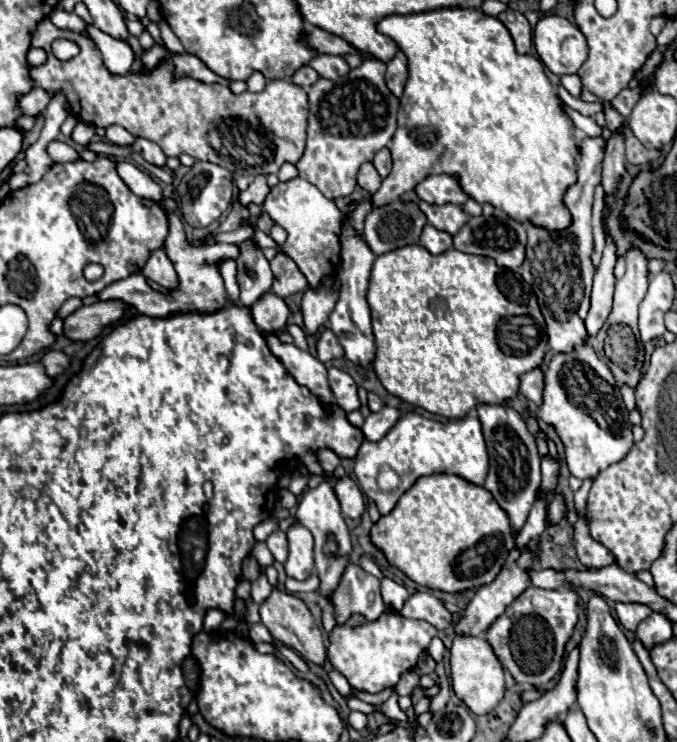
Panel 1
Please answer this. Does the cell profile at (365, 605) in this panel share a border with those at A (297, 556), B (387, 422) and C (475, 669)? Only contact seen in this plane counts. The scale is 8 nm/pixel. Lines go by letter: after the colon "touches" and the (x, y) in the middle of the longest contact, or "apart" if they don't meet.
A: apart
B: apart
C: apart

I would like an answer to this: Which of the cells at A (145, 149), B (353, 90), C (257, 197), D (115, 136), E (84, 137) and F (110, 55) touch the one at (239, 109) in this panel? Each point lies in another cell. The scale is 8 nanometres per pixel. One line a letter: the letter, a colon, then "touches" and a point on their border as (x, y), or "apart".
A: touches (155, 143)
B: touches (306, 126)
C: touches (258, 175)
D: touches (123, 127)
E: touches (87, 122)
F: touches (103, 60)

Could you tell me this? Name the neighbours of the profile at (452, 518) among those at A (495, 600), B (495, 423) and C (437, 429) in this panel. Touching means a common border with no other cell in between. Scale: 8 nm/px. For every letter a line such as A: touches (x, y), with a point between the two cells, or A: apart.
A: touches (491, 581)
B: touches (502, 506)
C: touches (428, 475)

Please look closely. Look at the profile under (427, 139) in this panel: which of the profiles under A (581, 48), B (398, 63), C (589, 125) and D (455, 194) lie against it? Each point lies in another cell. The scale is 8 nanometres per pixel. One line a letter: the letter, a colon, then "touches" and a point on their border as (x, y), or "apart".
A: touches (542, 62)
B: touches (407, 71)
C: touches (568, 118)
D: touches (446, 173)

